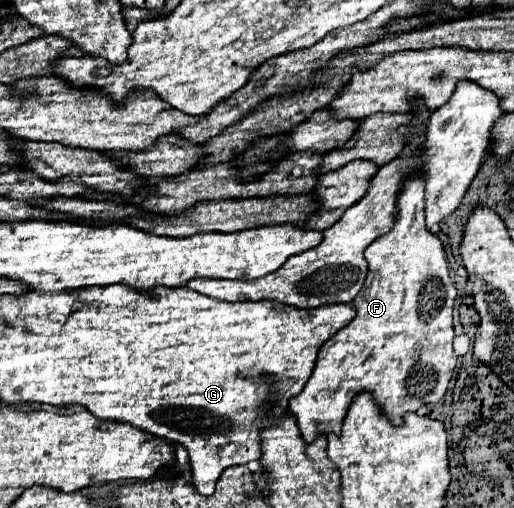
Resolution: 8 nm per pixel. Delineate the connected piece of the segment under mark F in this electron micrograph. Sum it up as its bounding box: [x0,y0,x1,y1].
[290,170,456,442]

